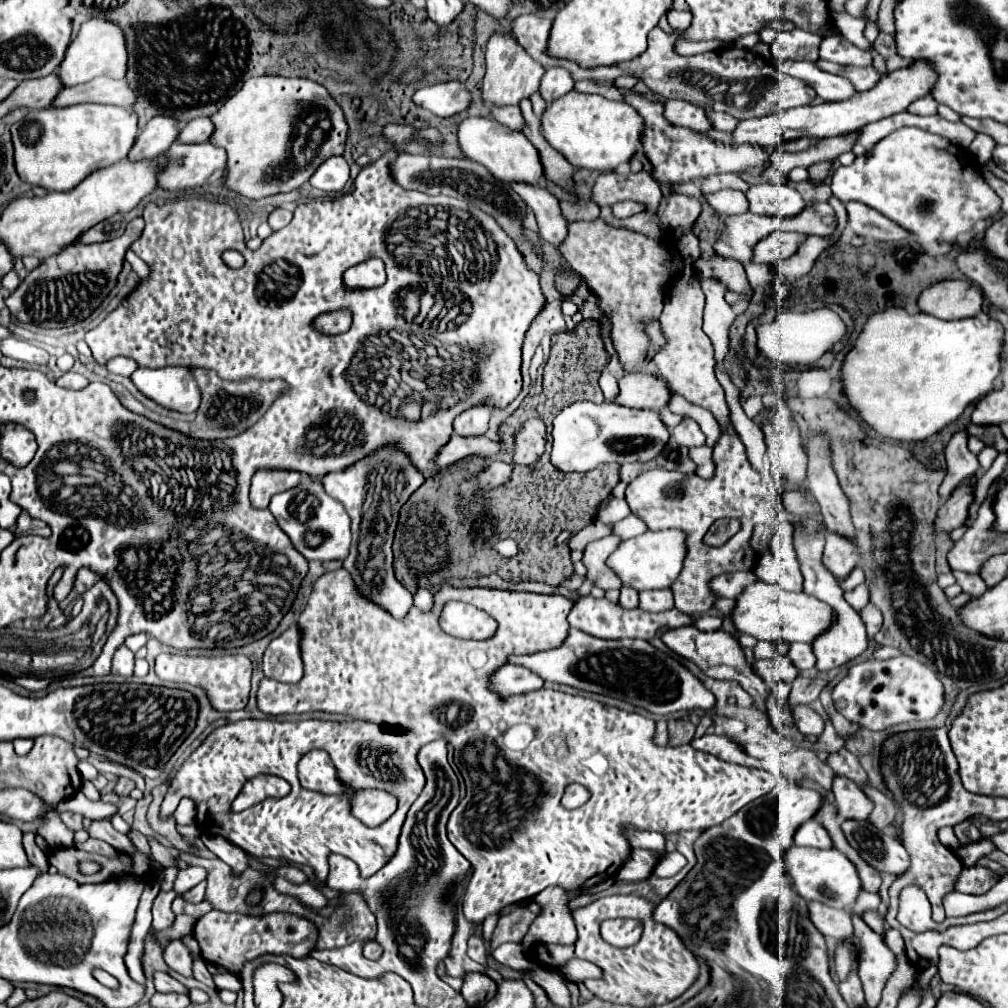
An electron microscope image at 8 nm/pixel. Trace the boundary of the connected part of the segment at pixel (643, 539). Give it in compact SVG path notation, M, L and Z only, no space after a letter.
M678 529L646 531L634 539L622 541L618 549L608 557L606 565L618 575L624 587L632 587L638 593L646 589L668 589L682 569L682 559L686 555L684 539L686 535Z

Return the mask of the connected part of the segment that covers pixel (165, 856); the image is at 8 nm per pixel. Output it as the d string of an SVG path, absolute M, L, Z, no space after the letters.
M148 839L150 841L150 847L152 847L152 857L154 857L154 863L158 863L160 867L172 867L174 861L176 861L176 851L174 849L168 849L164 845L160 845L156 839Z

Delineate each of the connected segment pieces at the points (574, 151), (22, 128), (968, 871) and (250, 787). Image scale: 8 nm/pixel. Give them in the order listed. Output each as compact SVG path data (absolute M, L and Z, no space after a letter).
M568 91L556 99L542 115L542 135L574 167L614 171L630 163L642 143L642 117L624 101L610 101L602 95Z
M74 105L74 107L64 107L64 109L40 109L40 111L30 111L22 121L14 123L10 133L12 133L12 143L14 143L14 165L18 171L18 177L24 183L44 187L46 191L70 191L74 189L82 179L86 179L92 171L104 169L108 165L118 163L124 159L136 139L138 127L136 127L136 113L124 107L114 107L114 105Z
M974 865L974 867L964 867L962 869L954 887L962 893L986 895L998 881L1000 881L1000 875L996 871L992 871L990 867Z
M256 775L244 785L240 795L236 797L236 801L232 803L232 811L244 811L248 807L262 803L268 797L282 797L282 795L284 795L282 779L272 775Z

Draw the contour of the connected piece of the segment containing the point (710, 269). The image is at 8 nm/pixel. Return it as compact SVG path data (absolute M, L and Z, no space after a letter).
M714 257L710 261L704 261L704 259L698 259L694 263L694 269L698 271L698 277L704 279L704 277L712 277L712 279L718 279L726 285L726 289L732 289L732 291L738 291L738 293L746 293L748 297L752 295L750 287L748 287L748 279L746 279L746 273L744 273L744 267L738 263L738 261L730 261L730 259L722 259L722 257Z

